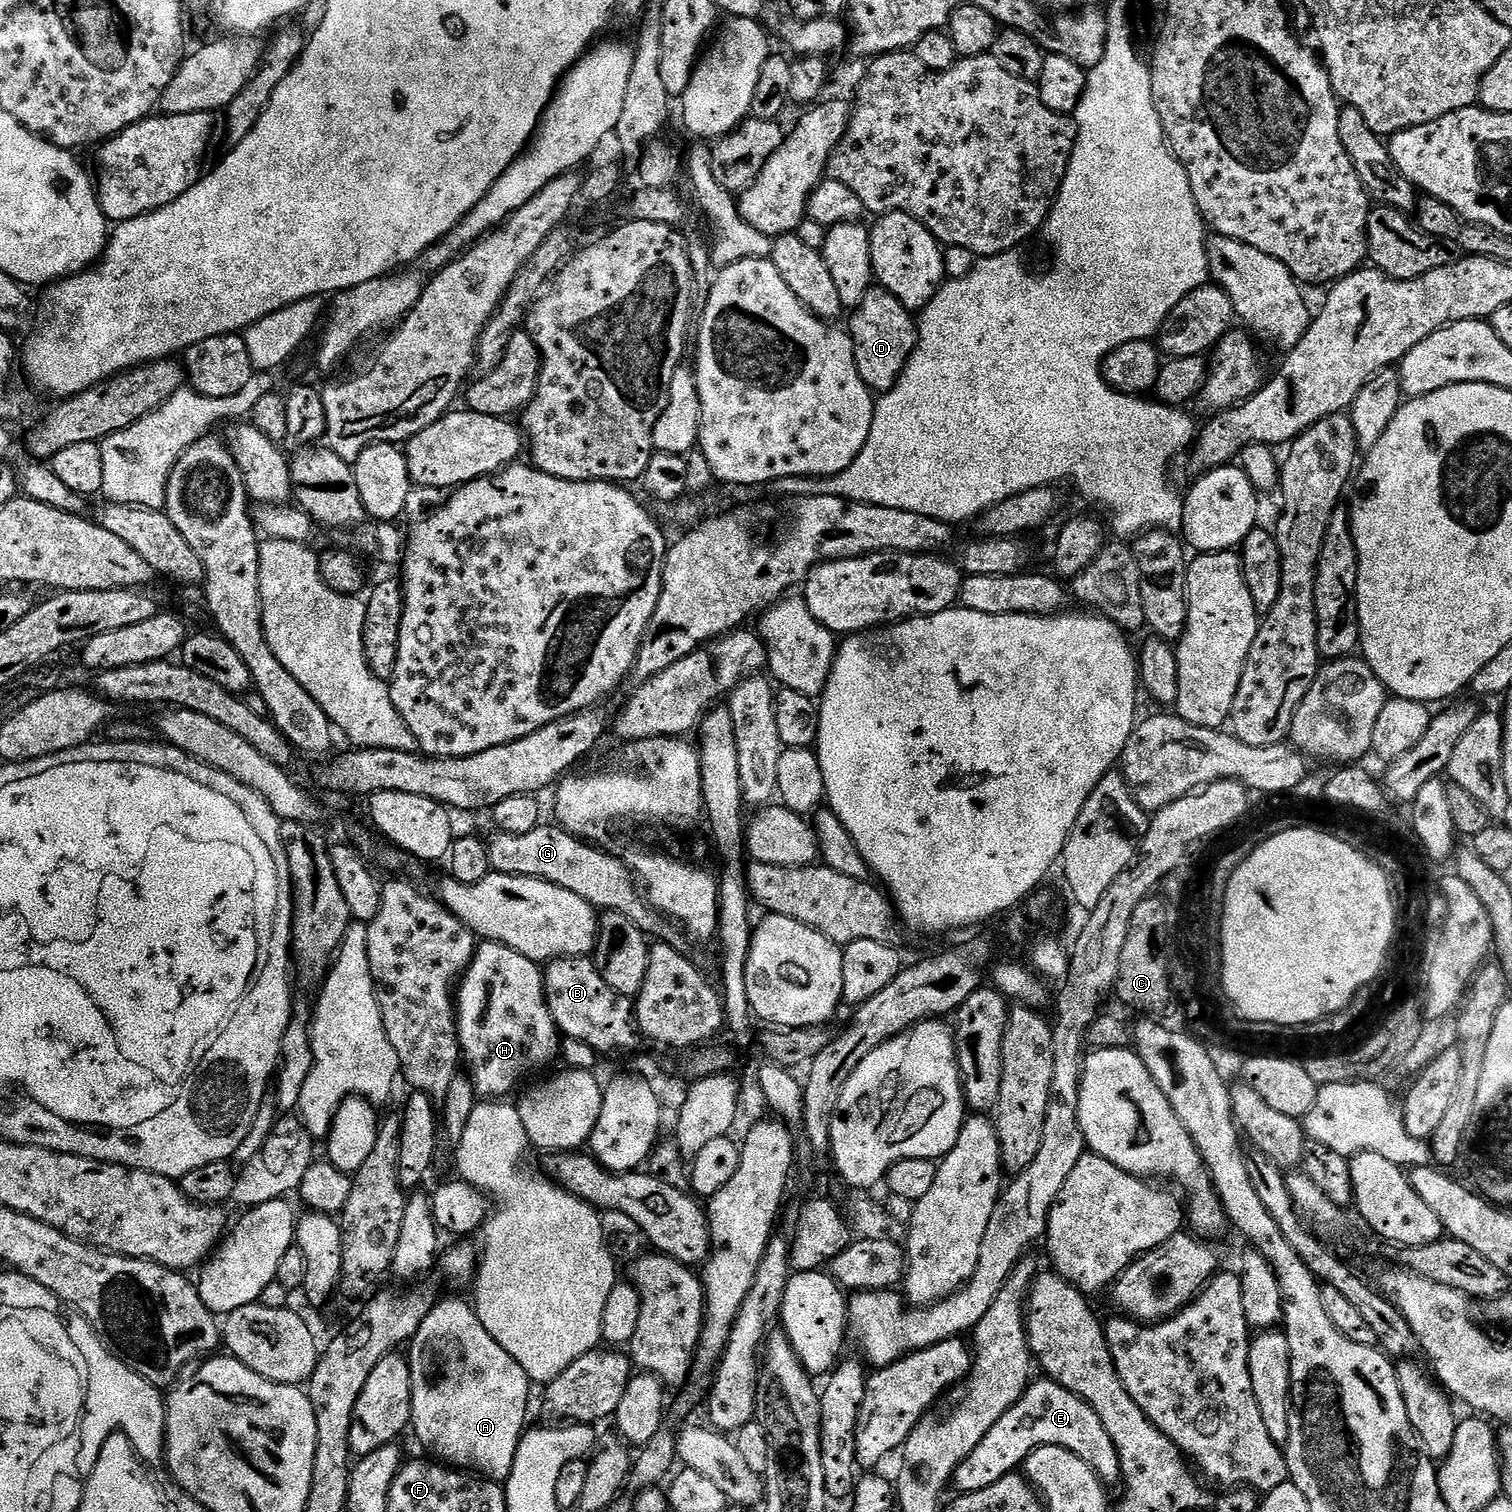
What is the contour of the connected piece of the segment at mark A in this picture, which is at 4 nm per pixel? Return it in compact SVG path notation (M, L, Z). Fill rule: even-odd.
M444 1300L433 1308L410 1341L412 1366L411 1431L433 1452L437 1461L475 1474L485 1480L506 1482L514 1470L514 1458L520 1438L526 1431L528 1395L533 1385L526 1370L490 1338L478 1318L475 1307L464 1300Z

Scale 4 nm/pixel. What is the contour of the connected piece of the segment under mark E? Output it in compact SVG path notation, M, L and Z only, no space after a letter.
M1036 1378L1024 1391L1020 1401L1002 1416L973 1453L958 1465L954 1477L955 1491L963 1494L994 1486L998 1478L1013 1475L1028 1459L1028 1455L1042 1446L1062 1446L1070 1450L1086 1461L1105 1485L1121 1483L1118 1450L1114 1450L1114 1442L1110 1442L1110 1434L1106 1434L1106 1426L1102 1426L1098 1414L1094 1414L1094 1410L1090 1410L1090 1406L1082 1402L1078 1394L1066 1390L1058 1382Z

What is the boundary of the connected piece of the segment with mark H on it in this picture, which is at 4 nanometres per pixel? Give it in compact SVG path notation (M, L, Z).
M484 942L477 947L476 957L458 985L456 1026L460 1031L462 1060L480 1098L511 1097L508 1095L523 1080L546 1071L562 1052L562 1033L548 1005L541 965L504 944Z

